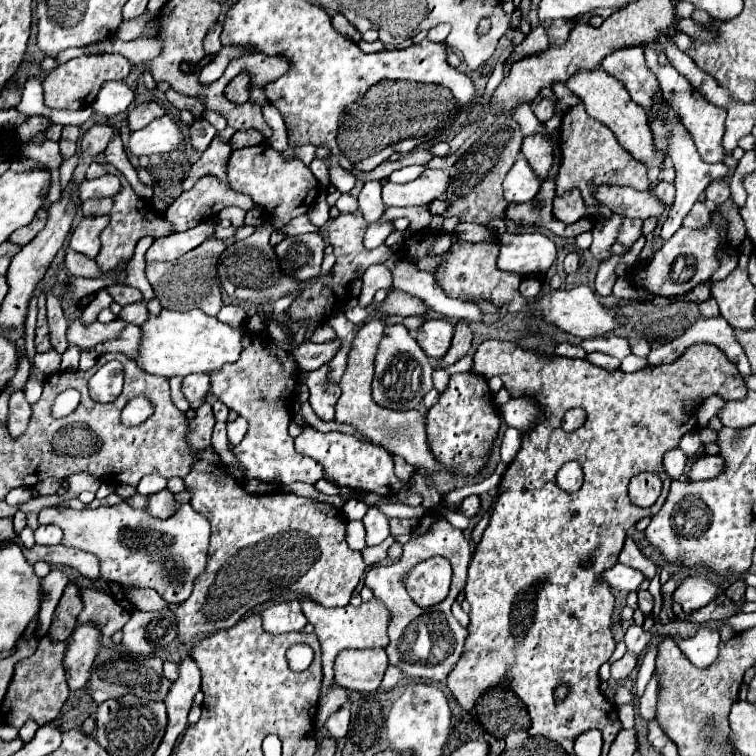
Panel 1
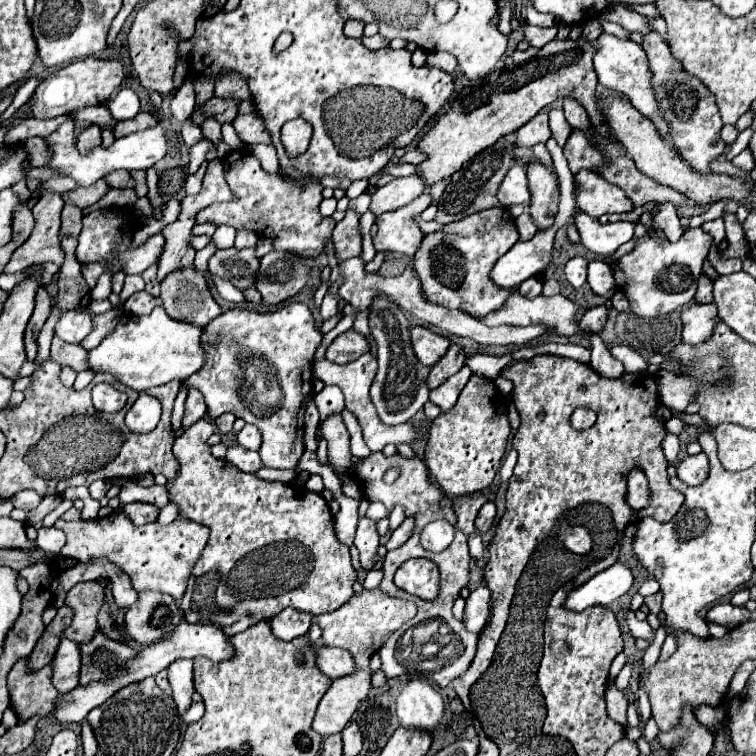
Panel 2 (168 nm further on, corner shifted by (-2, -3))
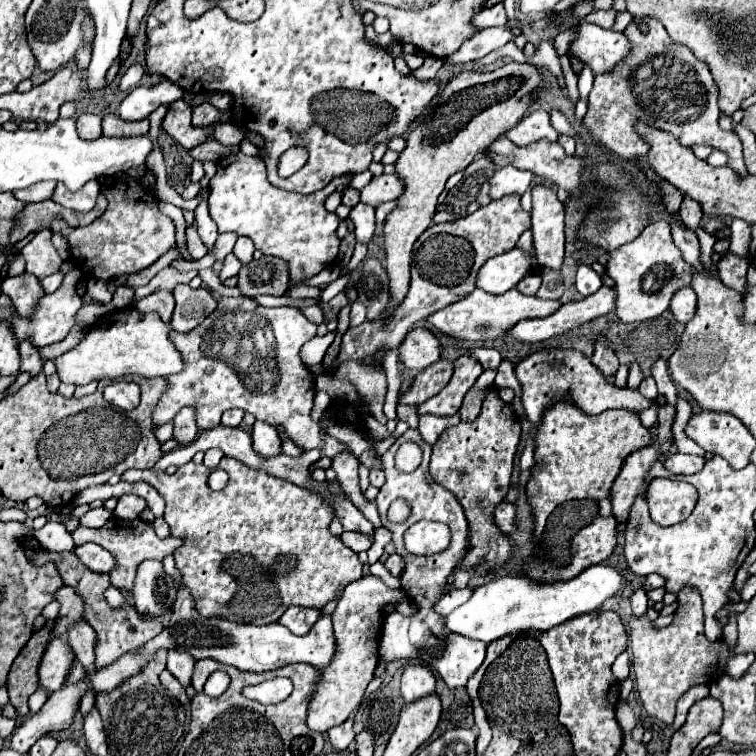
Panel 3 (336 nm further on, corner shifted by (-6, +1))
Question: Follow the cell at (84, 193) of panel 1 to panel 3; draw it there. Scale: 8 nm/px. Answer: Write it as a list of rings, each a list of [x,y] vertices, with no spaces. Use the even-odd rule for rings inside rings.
[[[90,180],[88,184],[84,184],[84,188],[80,188],[78,192],[68,192],[64,184],[58,184],[52,194],[52,200],[64,208],[72,208],[78,212],[90,212],[96,204],[98,194],[100,194],[100,184],[96,180]]]

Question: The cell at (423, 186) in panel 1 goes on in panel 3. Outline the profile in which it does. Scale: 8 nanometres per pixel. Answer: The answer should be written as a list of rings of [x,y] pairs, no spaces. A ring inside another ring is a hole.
[[[382,174],[374,176],[362,190],[360,190],[360,202],[370,204],[370,206],[380,206],[382,202],[396,200],[402,190],[402,180],[396,178],[396,174]]]

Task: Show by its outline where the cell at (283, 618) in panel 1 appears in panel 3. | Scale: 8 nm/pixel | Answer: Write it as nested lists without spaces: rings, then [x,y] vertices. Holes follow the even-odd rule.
[[[290,606],[282,618],[278,620],[282,626],[286,626],[292,634],[304,636],[310,632],[310,628],[314,626],[314,622],[318,620],[320,612],[314,608],[302,608],[302,606]]]

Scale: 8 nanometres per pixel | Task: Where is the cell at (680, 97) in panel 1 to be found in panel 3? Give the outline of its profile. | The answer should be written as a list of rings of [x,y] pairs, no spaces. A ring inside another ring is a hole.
[[[644,16],[642,22],[648,26],[646,32],[642,32],[638,28],[638,22],[632,22],[624,30],[624,36],[630,42],[628,56],[622,62],[618,62],[610,72],[594,76],[594,86],[592,86],[592,92],[590,92],[590,108],[588,108],[588,114],[584,116],[584,124],[586,124],[588,132],[592,134],[592,138],[606,144],[620,158],[646,156],[648,154],[648,142],[634,128],[638,120],[644,120],[644,124],[648,124],[652,128],[670,132],[682,146],[706,144],[706,146],[722,150],[724,154],[728,154],[728,166],[732,170],[736,170],[738,174],[746,172],[746,166],[744,166],[744,160],[742,160],[742,144],[740,144],[738,134],[732,132],[732,130],[726,132],[718,126],[718,116],[720,116],[718,88],[716,88],[716,84],[714,84],[714,80],[708,72],[708,66],[704,66],[686,46],[672,42],[670,36],[666,34],[664,26],[658,20]]]

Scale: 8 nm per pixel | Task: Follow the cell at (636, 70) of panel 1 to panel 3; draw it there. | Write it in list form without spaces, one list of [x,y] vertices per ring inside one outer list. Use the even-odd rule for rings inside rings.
[[[584,20],[572,22],[576,36],[568,46],[568,56],[590,64],[594,74],[612,70],[630,52],[630,44],[622,32],[604,30]]]

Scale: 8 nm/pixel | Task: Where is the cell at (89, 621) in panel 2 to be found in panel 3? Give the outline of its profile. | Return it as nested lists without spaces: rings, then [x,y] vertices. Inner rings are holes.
[[[62,586],[60,590],[56,590],[56,596],[54,596],[58,602],[60,602],[60,612],[56,616],[56,626],[52,628],[52,636],[56,638],[64,638],[68,628],[82,620],[82,608],[84,608],[84,602],[80,600],[80,596],[76,596],[76,592],[72,592],[72,588],[68,586]]]

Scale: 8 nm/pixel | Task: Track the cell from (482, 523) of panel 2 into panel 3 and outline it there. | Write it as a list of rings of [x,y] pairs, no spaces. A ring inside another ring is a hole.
[[[502,502],[496,506],[496,524],[504,534],[512,534],[516,530],[516,504]]]

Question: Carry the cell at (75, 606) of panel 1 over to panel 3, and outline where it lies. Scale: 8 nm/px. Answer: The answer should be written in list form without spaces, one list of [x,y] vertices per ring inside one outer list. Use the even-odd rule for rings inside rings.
[[[46,620],[44,626],[32,634],[32,640],[28,640],[28,644],[22,648],[22,652],[16,656],[10,668],[6,688],[10,704],[16,708],[20,716],[26,716],[30,712],[28,698],[38,690],[36,670],[40,664],[40,656],[44,654],[44,648],[52,638],[52,624],[54,620]]]

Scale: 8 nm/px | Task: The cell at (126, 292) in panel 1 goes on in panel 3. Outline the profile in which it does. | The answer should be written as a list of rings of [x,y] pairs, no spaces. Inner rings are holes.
[[[158,290],[158,292],[146,296],[144,300],[140,300],[140,302],[136,304],[136,310],[142,312],[142,314],[154,312],[154,314],[158,314],[164,322],[170,322],[172,312],[174,312],[174,296],[172,296],[172,292],[168,292],[168,290]]]

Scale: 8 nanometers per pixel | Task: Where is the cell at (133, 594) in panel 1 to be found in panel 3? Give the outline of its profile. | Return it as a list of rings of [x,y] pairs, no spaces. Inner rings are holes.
[[[88,542],[88,544],[82,544],[82,546],[76,546],[74,548],[74,554],[78,556],[78,560],[88,566],[90,570],[96,570],[96,572],[110,572],[114,568],[114,556],[108,554],[108,550]]]

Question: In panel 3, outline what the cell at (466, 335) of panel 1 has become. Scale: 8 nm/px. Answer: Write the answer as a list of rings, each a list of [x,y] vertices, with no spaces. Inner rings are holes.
[[[438,360],[430,364],[428,368],[424,368],[422,372],[414,376],[414,382],[408,388],[408,392],[402,394],[400,404],[418,406],[426,402],[428,398],[436,396],[448,384],[450,376],[452,376],[452,364],[448,360]]]

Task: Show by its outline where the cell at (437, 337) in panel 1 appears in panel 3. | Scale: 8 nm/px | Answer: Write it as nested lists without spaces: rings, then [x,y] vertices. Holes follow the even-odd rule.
[[[414,328],[406,334],[404,342],[398,348],[398,358],[404,368],[420,372],[426,366],[440,360],[440,342],[438,338],[426,328]]]

